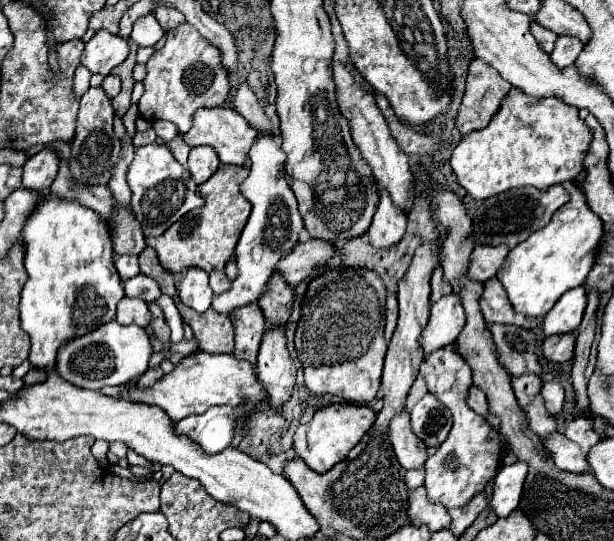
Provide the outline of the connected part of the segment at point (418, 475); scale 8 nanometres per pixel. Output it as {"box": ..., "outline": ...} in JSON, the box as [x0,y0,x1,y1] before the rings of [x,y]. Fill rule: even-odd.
{"box":[404,468,424,490],"outline":[[[420,468],[420,470],[408,470],[406,476],[404,476],[404,482],[406,482],[406,486],[410,490],[416,488],[416,486],[422,486],[424,484],[424,468]]]}

